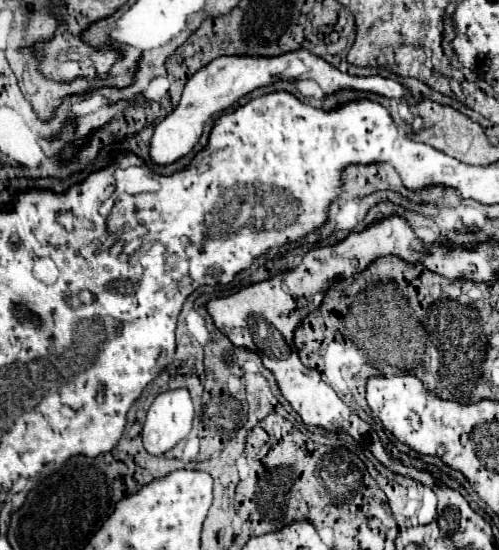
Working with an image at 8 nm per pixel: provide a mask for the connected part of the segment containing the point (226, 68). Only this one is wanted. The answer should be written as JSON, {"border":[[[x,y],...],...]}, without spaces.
{"border":[[[303,49],[289,51],[287,55],[279,55],[275,59],[219,57],[219,59],[211,61],[207,67],[203,67],[203,71],[197,71],[187,81],[187,87],[181,95],[177,109],[167,119],[157,123],[153,139],[151,139],[151,147],[149,147],[151,161],[157,165],[171,165],[171,163],[183,159],[185,155],[189,155],[195,149],[195,145],[199,143],[199,139],[203,135],[205,123],[213,115],[235,105],[247,93],[251,93],[259,87],[267,87],[267,85],[275,83],[277,79],[289,79],[289,81],[313,79],[321,85],[325,95],[333,95],[333,93],[343,91],[343,89],[357,89],[357,91],[365,91],[365,93],[391,97],[391,99],[401,99],[405,93],[405,87],[399,81],[383,79],[383,77],[351,77],[349,73],[341,73],[339,69],[331,67],[327,61],[323,61],[323,59],[311,55],[309,51],[303,51]]]}

